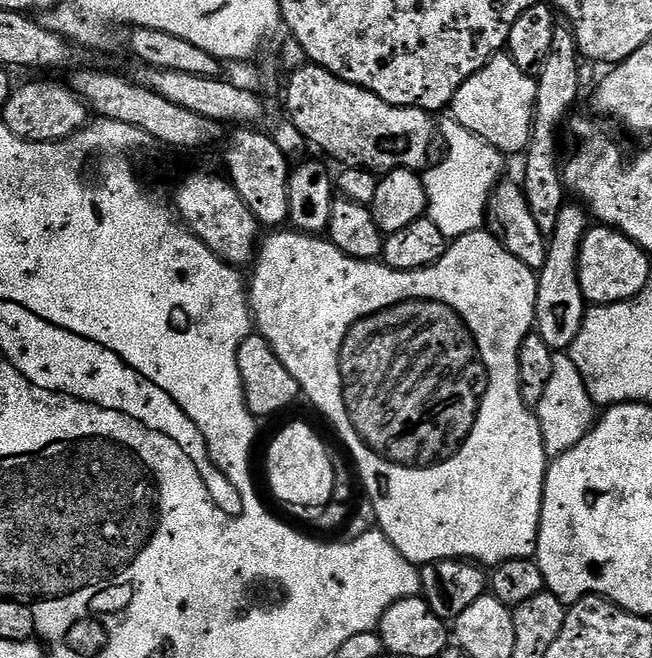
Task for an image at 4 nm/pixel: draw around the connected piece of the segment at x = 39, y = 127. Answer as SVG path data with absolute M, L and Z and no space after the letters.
M36 80L33 84L13 87L12 97L2 109L2 118L6 126L20 140L32 140L35 144L49 144L55 140L64 140L79 132L90 120L90 109L72 93L65 83L51 84L48 80Z

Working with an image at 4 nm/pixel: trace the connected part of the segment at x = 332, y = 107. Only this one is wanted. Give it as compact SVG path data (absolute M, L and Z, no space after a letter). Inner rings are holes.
M311 62L303 63L287 78L288 119L298 126L309 145L321 148L329 156L329 161L337 160L337 165L345 168L365 168L377 174L395 168L420 174L429 167L433 159L432 143L438 140L433 113L388 104L373 92L339 80L330 70Z

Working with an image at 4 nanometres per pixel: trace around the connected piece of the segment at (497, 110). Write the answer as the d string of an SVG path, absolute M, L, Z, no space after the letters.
M497 54L491 56L454 94L450 105L451 119L458 121L470 134L476 136L477 141L489 144L492 148L497 148L500 152L520 152L523 153L530 142L532 133L532 119L536 109L536 82L535 79L525 69L519 68L512 61L512 57L507 54Z

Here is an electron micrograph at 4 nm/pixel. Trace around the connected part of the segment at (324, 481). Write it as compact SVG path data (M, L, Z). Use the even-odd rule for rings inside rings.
M288 424L268 448L268 484L284 504L315 510L333 503L336 492L336 468L320 436L308 424Z

